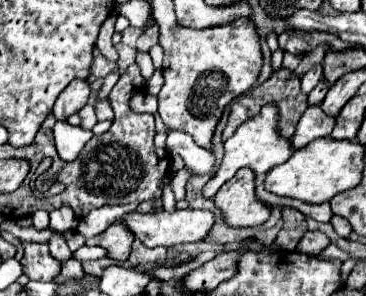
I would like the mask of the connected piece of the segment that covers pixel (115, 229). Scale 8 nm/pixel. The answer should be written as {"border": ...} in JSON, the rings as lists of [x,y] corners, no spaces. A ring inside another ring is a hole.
{"border":[[[115,222],[105,232],[97,234],[95,238],[89,238],[87,244],[89,246],[103,246],[109,252],[109,258],[119,260],[119,262],[125,262],[129,258],[133,240],[135,238],[131,236],[131,232],[127,232],[127,228],[123,228],[123,224]]]}

